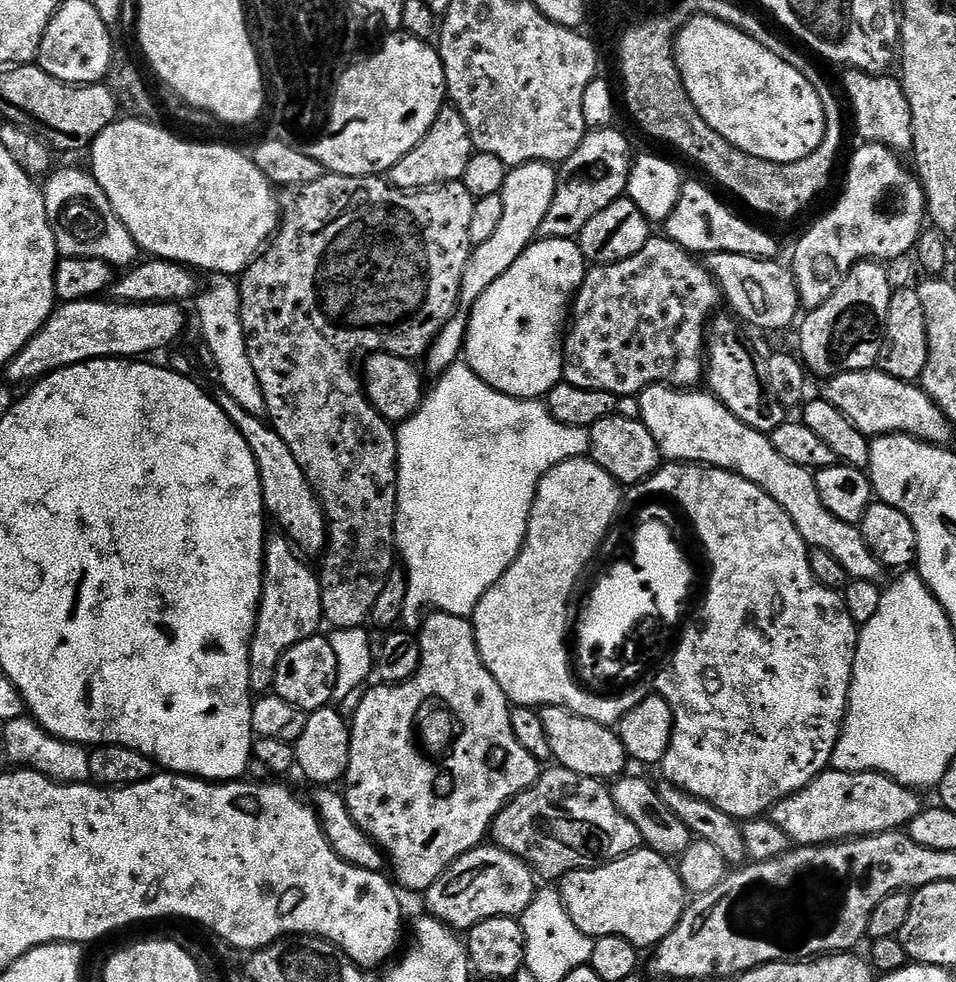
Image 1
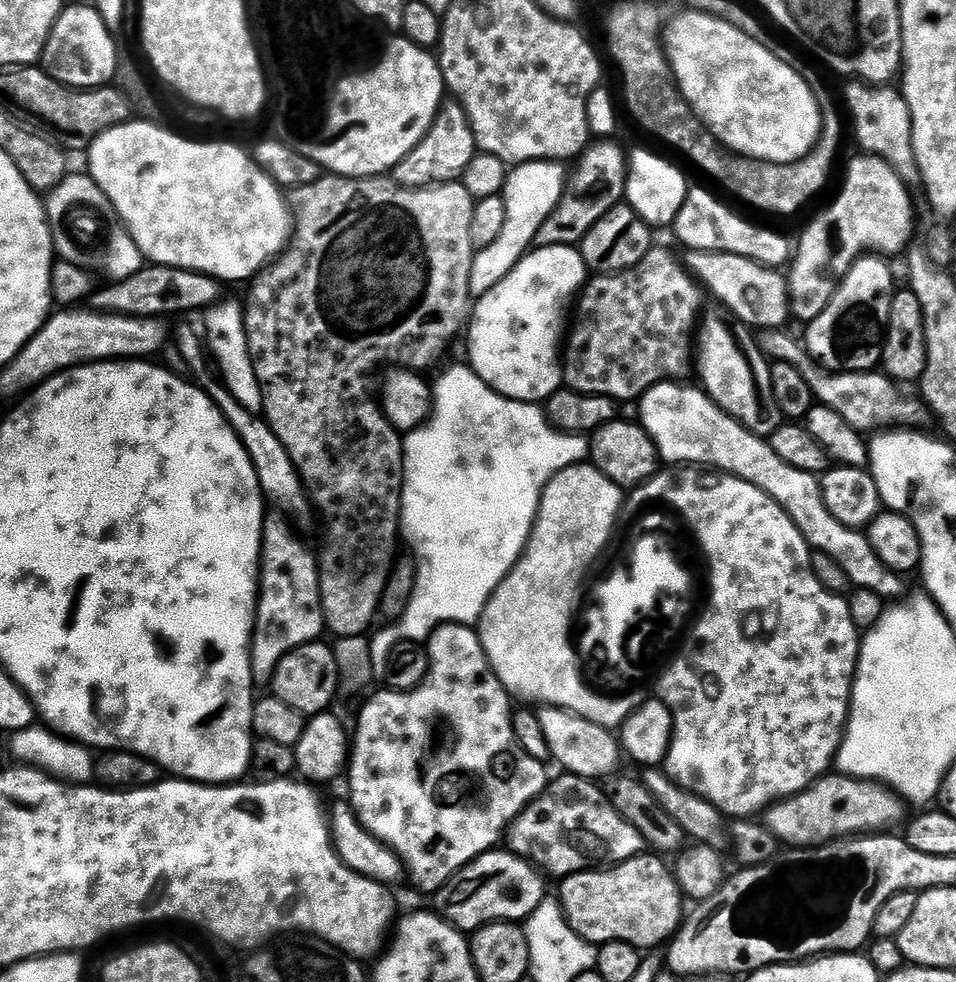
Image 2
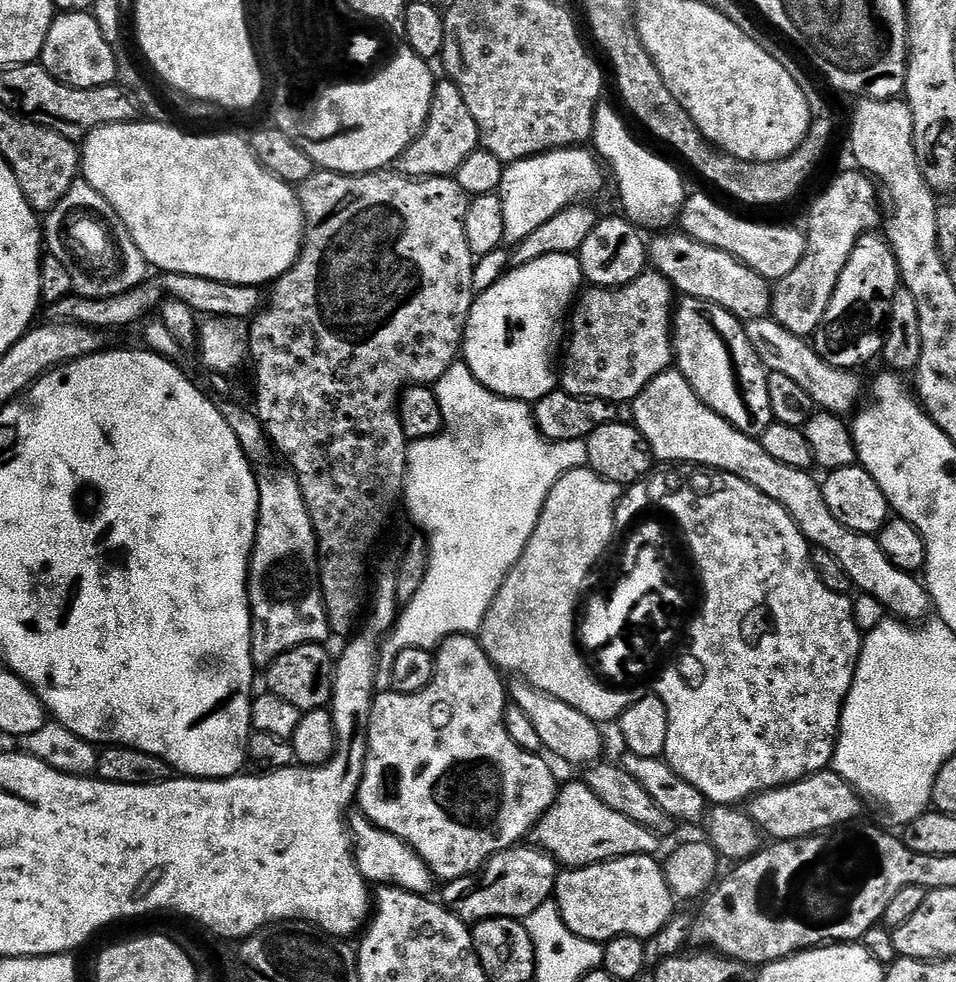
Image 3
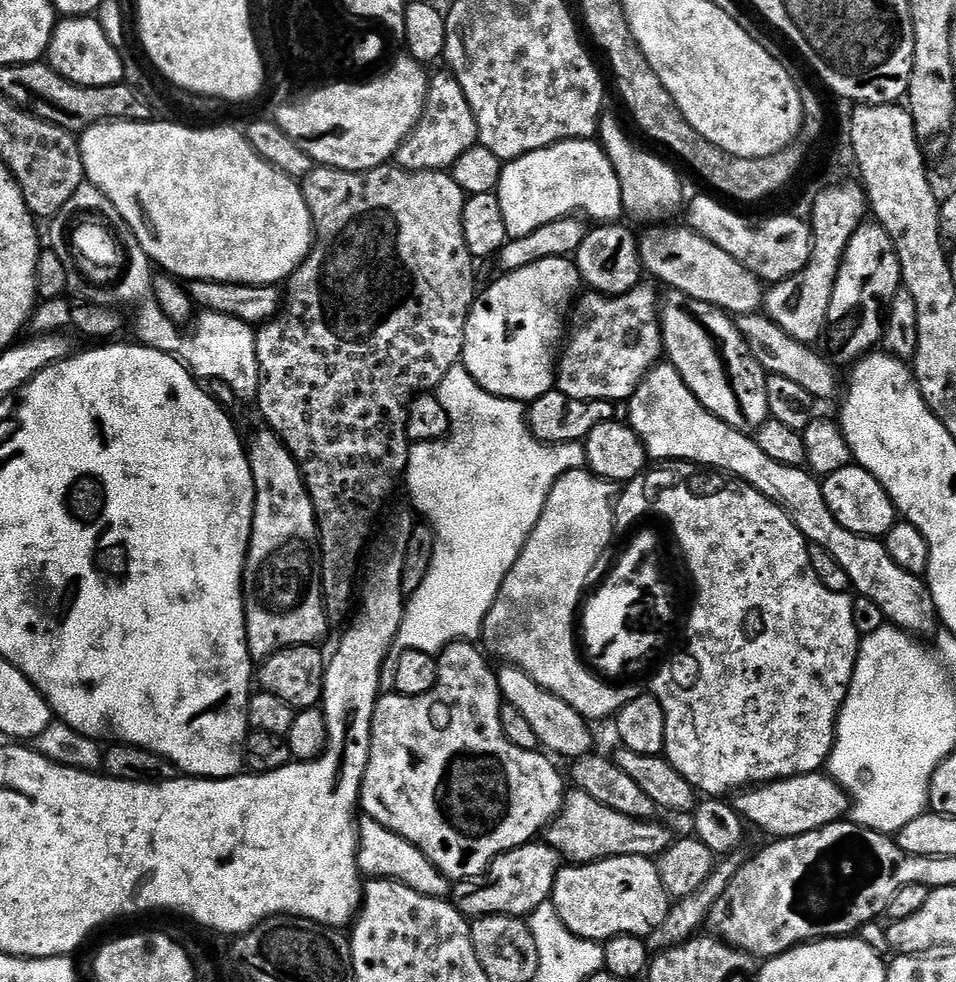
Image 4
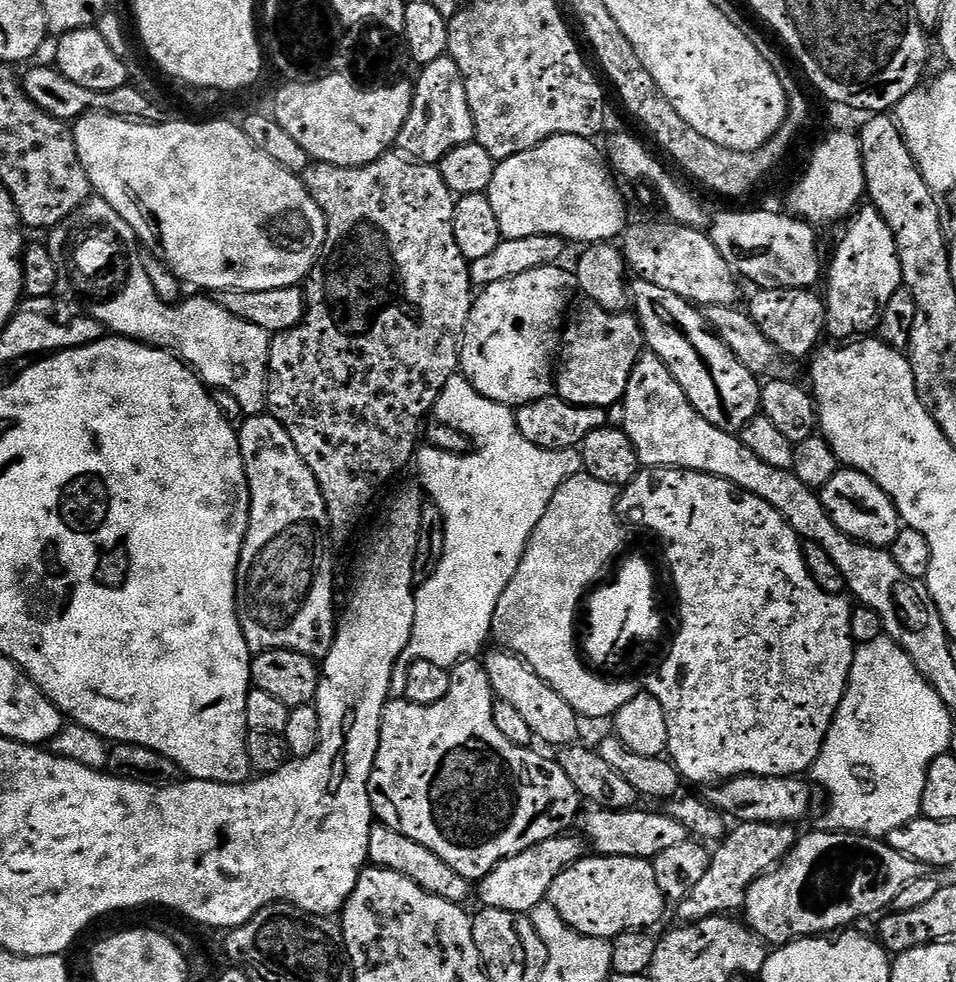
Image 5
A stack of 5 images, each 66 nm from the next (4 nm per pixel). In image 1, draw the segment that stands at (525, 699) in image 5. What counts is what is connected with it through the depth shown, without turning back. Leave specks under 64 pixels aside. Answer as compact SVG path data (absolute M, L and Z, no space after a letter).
M545 707L540 717L546 726L546 738L550 738L550 750L559 767L568 768L579 776L592 776L601 782L611 781L625 771L624 743L609 725L576 716L563 708Z

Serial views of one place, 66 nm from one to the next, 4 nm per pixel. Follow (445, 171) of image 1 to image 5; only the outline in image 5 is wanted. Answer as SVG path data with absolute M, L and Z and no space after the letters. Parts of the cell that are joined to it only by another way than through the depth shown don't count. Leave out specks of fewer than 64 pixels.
M449 55L438 58L438 62L430 62L419 69L420 77L414 80L414 97L412 100L412 113L400 131L399 147L413 160L420 160L424 164L439 165L458 146L470 144L475 141L476 127L474 118L470 114L470 102L466 102L466 86L462 78L462 70L458 70L458 62L454 62Z

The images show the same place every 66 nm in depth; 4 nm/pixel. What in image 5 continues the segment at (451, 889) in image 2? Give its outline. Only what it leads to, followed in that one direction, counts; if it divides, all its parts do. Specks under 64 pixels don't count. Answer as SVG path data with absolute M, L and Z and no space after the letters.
M561 834L555 836L553 840L538 842L530 846L530 850L522 850L522 854L514 854L498 862L498 866L494 866L494 870L490 870L490 874L483 876L475 885L475 899L480 899L479 903L486 908L531 914L539 904L548 900L548 892L552 888L554 878L558 878L562 870L584 859L585 841L579 835L578 837L572 835Z

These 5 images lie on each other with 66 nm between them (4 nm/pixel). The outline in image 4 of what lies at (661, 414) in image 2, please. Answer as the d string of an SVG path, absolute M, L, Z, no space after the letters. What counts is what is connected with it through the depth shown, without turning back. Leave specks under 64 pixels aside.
M660 362L651 368L641 384L636 387L636 392L631 400L627 401L626 408L628 408L627 423L640 436L640 441L644 444L644 448L653 461L689 460L694 464L692 466L719 470L721 473L731 474L737 480L743 480L751 488L758 489L767 500L774 501L790 517L794 526L798 526L798 530L809 544L817 544L822 546L822 550L829 552L834 558L834 562L838 562L838 566L842 566L842 570L846 570L852 588L859 595L870 598L870 602L874 602L874 606L878 606L878 610L882 610L884 619L889 625L899 628L902 632L915 634L920 638L930 635L935 630L936 624L938 628L936 603L932 597L932 591L921 577L902 570L902 566L898 566L894 562L894 558L890 558L890 554L879 539L870 536L856 536L850 530L842 527L834 518L830 506L826 506L821 481L811 472L804 468L782 466L782 462L774 462L774 458L770 458L768 455L762 454L762 450L758 450L756 441L751 435L734 430L726 422L722 422L717 416L705 410L698 402L698 398L694 398L694 394L686 386L686 382L678 374L678 370L673 364Z

